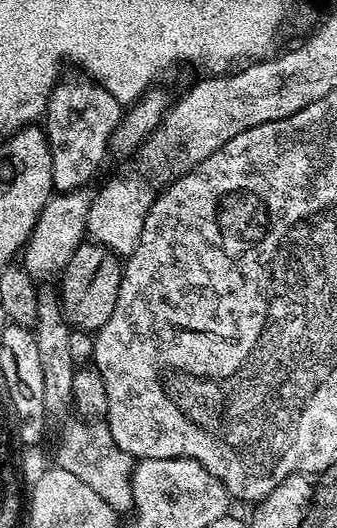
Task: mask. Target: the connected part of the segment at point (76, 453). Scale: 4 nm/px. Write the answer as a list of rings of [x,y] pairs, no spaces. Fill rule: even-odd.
[[[99,419],[74,420],[59,437],[53,459],[54,466],[80,478],[97,497],[101,497],[111,506],[116,506],[119,493],[127,495],[131,492],[130,477],[134,470],[134,456],[121,450],[106,422]],[[83,435],[87,435],[87,439],[83,439]]]

